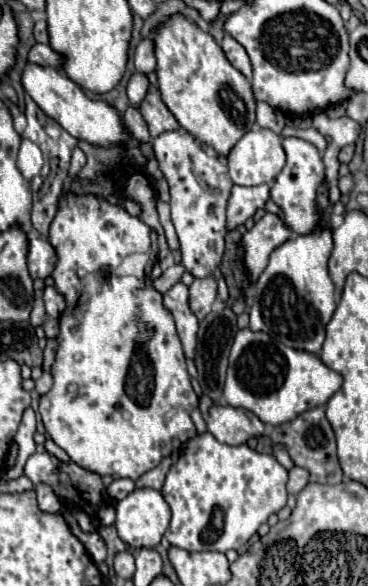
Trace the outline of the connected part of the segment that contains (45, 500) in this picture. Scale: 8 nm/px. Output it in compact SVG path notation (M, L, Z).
M38 484L36 494L38 494L38 506L42 512L46 512L46 514L62 512L62 502L54 496L54 492L50 492L50 488L46 488L46 484Z

